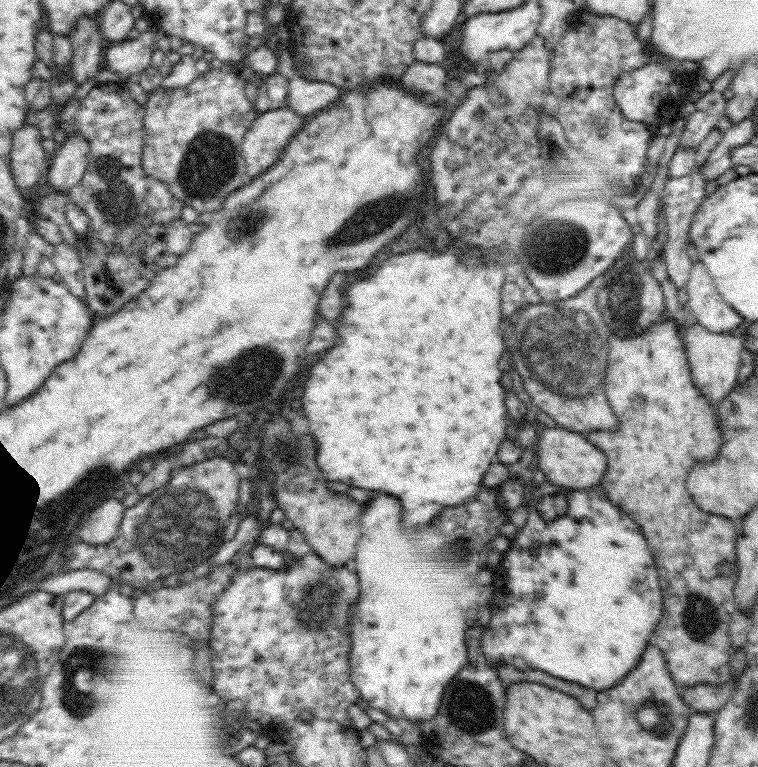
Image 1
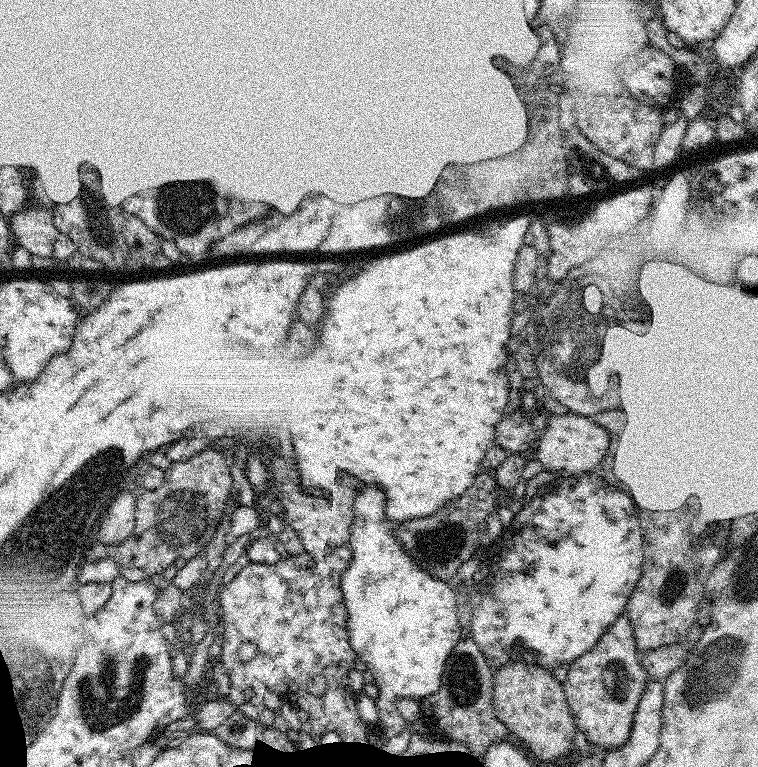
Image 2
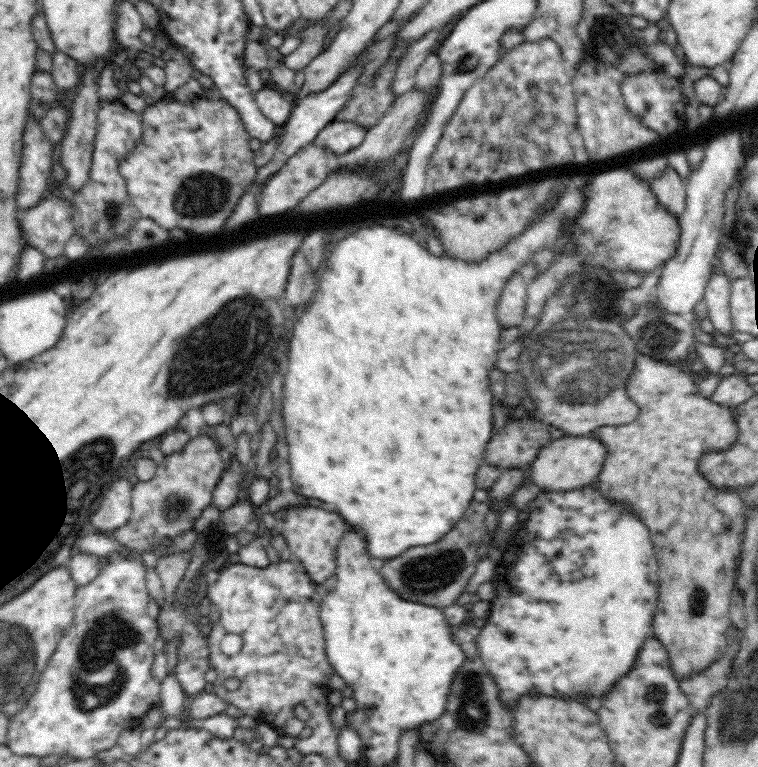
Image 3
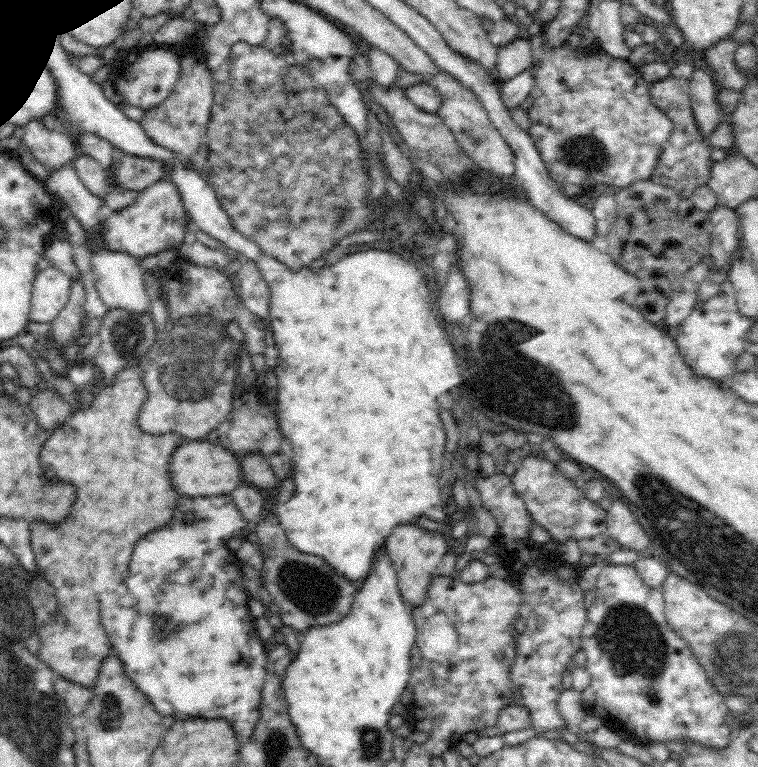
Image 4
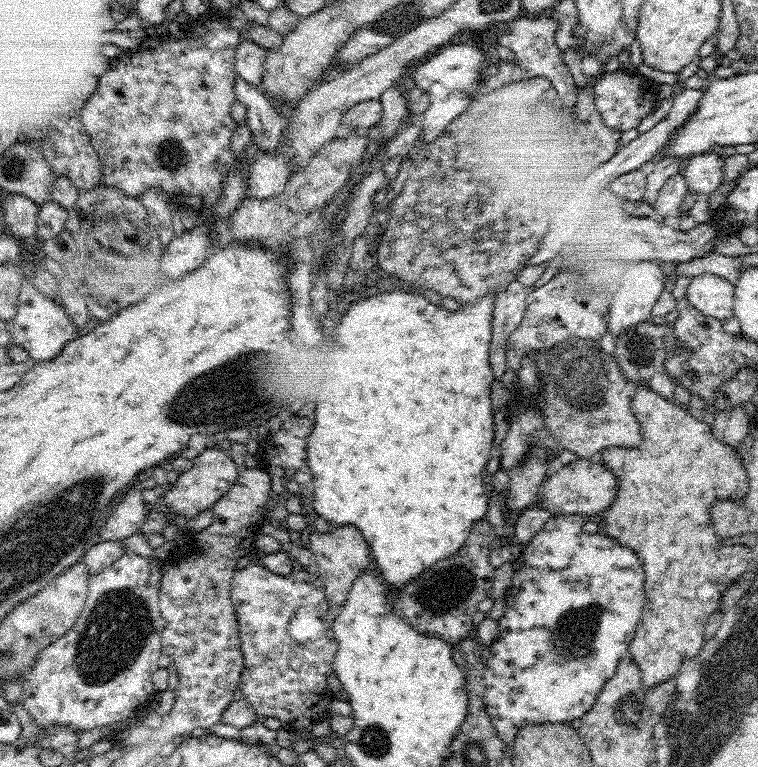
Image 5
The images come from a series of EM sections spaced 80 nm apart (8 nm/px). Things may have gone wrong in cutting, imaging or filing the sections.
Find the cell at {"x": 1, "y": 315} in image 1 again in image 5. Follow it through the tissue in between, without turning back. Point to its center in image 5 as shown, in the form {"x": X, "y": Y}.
{"x": 42, "y": 328}

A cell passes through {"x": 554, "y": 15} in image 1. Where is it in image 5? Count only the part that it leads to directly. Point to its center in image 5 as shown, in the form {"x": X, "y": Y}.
{"x": 535, "y": 43}

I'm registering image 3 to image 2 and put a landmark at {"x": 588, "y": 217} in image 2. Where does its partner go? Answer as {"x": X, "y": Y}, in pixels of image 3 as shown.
{"x": 597, "y": 253}

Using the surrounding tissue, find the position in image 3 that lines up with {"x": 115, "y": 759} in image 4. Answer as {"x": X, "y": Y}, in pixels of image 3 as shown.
{"x": 653, "y": 755}

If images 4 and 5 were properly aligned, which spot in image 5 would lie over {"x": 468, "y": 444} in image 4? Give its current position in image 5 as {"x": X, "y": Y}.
{"x": 283, "y": 443}

